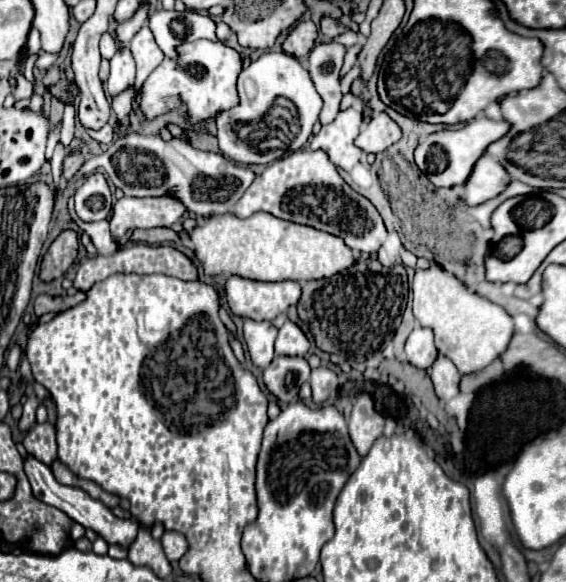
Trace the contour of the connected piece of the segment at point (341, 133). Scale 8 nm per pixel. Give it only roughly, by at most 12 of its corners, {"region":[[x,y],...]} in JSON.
{"region":[[346,109],[312,137],[330,161],[350,171],[362,157],[354,145],[362,111]]}

